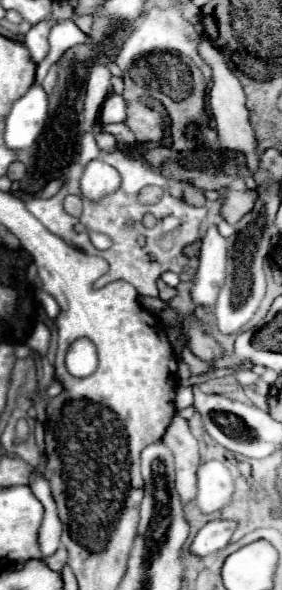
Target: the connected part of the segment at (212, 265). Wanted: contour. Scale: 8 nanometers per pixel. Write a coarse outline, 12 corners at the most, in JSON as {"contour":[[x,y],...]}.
{"contour":[[217,227],[203,237],[191,287],[195,305],[215,307],[225,283],[225,239]]}

